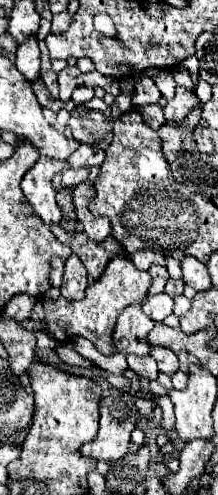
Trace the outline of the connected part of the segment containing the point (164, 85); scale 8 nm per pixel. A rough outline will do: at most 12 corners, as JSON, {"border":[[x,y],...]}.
{"border":[[162,71],[154,77],[162,97],[174,97],[176,81],[170,73]]}

